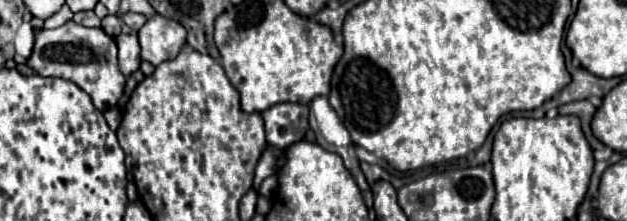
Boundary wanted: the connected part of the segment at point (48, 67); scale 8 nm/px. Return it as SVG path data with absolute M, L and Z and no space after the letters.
M67 21L57 29L41 29L33 47L33 55L27 65L43 77L61 77L77 83L91 99L99 111L107 111L117 105L123 95L125 77L117 65L117 45L115 37L103 33L103 29L89 29Z

